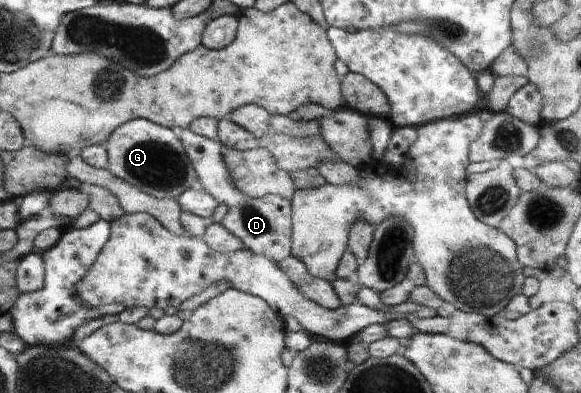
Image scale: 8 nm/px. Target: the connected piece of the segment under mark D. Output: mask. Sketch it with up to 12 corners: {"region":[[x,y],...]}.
{"region":[[177,131],[220,224],[277,263],[293,252],[293,203],[233,182],[221,142]]}

